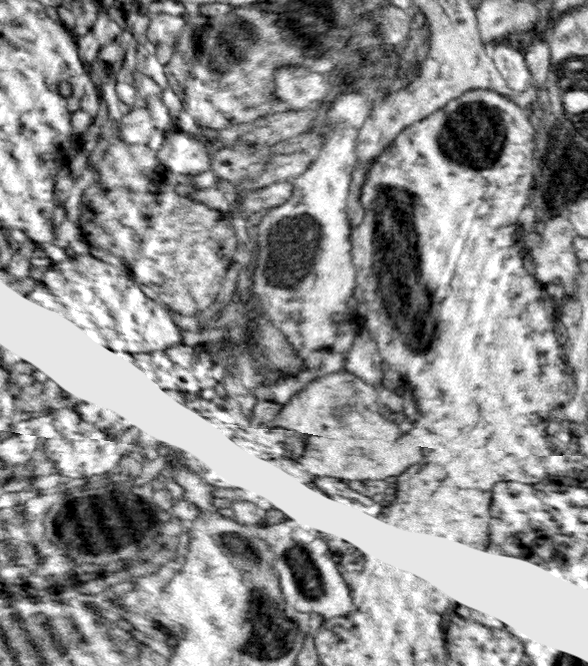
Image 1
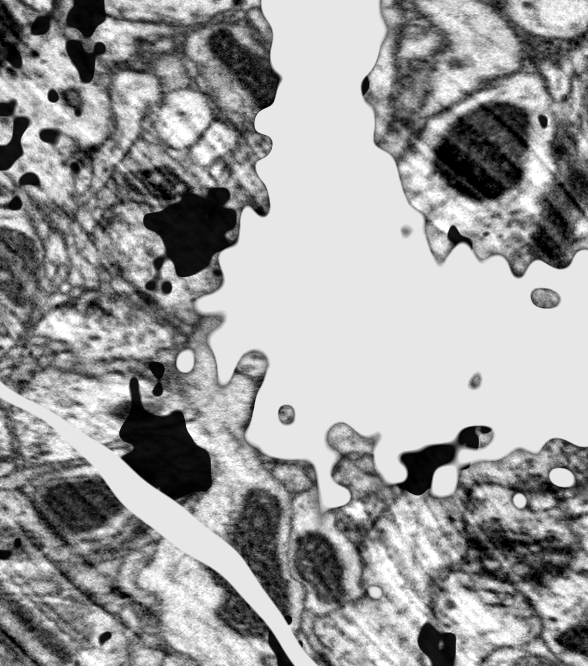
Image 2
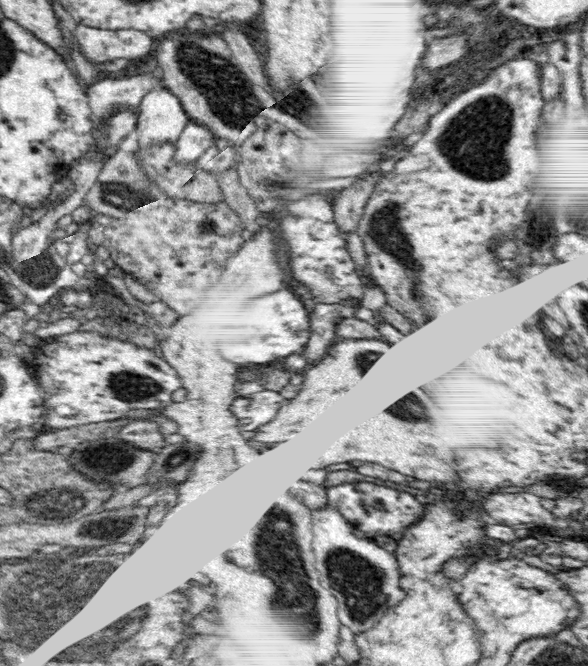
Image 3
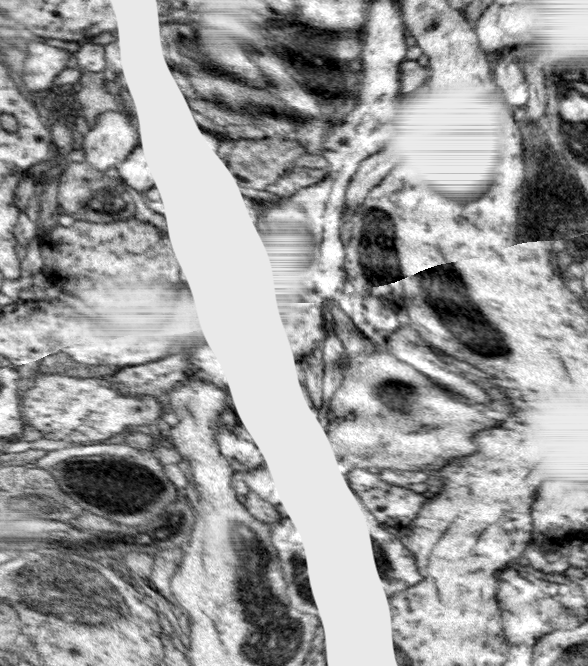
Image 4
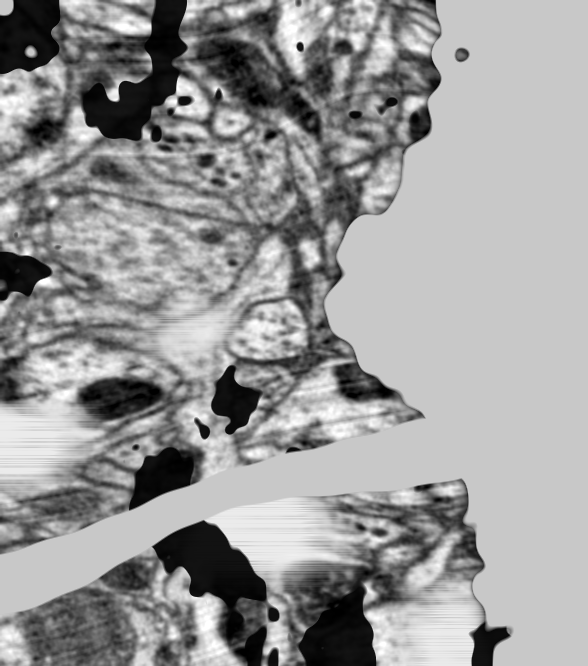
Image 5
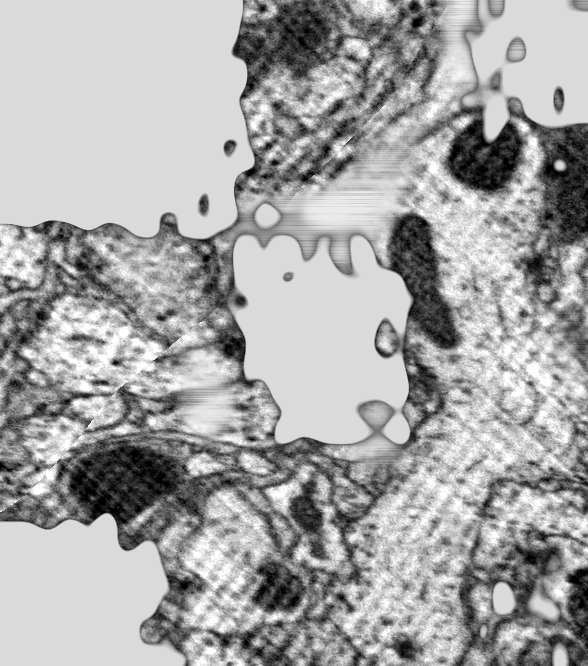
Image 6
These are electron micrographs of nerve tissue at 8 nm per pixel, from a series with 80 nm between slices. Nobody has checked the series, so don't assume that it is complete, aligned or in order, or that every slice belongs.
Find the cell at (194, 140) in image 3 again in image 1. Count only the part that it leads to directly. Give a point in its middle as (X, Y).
(182, 154)

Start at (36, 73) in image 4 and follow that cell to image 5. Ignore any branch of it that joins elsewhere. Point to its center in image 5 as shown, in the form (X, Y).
(96, 13)

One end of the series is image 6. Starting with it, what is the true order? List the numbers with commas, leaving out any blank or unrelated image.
6, 1, 4, 2, 3, 5

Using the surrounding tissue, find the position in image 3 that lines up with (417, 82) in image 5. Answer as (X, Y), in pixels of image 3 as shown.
(458, 89)

